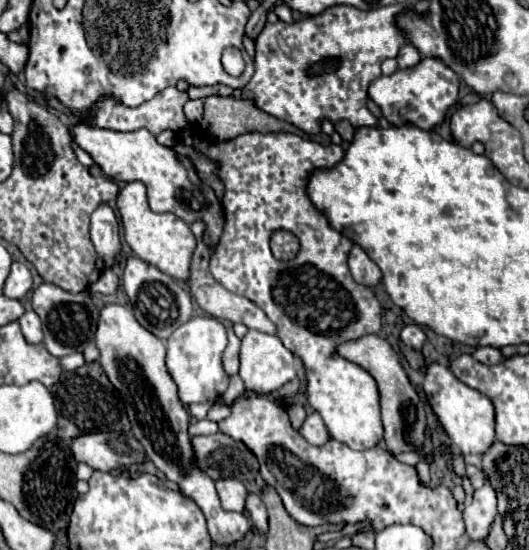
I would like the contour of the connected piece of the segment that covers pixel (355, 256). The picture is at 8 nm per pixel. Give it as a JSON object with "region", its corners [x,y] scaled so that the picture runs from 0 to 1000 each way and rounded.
{"region":[[[669,447],[658,465],[658,484],[665,495],[665,505],[677,516],[688,520],[711,520],[718,513],[718,487],[692,465],[692,458],[681,447]]]}

